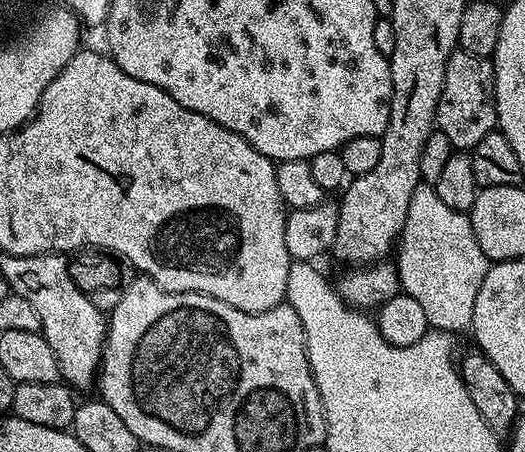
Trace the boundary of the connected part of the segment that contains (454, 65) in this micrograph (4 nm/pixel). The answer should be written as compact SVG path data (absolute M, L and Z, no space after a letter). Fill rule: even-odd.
M455 48L450 53L444 72L444 88L438 101L436 128L448 136L455 151L469 152L476 144L480 144L480 140L484 140L484 136L488 136L488 132L496 129L497 124L493 61Z

